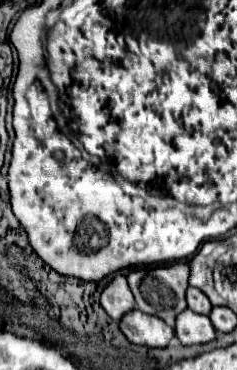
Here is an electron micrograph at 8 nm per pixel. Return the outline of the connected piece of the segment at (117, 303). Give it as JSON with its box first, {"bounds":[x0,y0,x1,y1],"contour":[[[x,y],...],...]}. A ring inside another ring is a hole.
{"bounds":[101,274,135,320],"contour":[[[117,274],[101,292],[101,306],[103,310],[113,318],[113,320],[121,320],[123,314],[127,314],[129,310],[135,308],[135,300],[133,294],[127,286],[125,276]]]}

